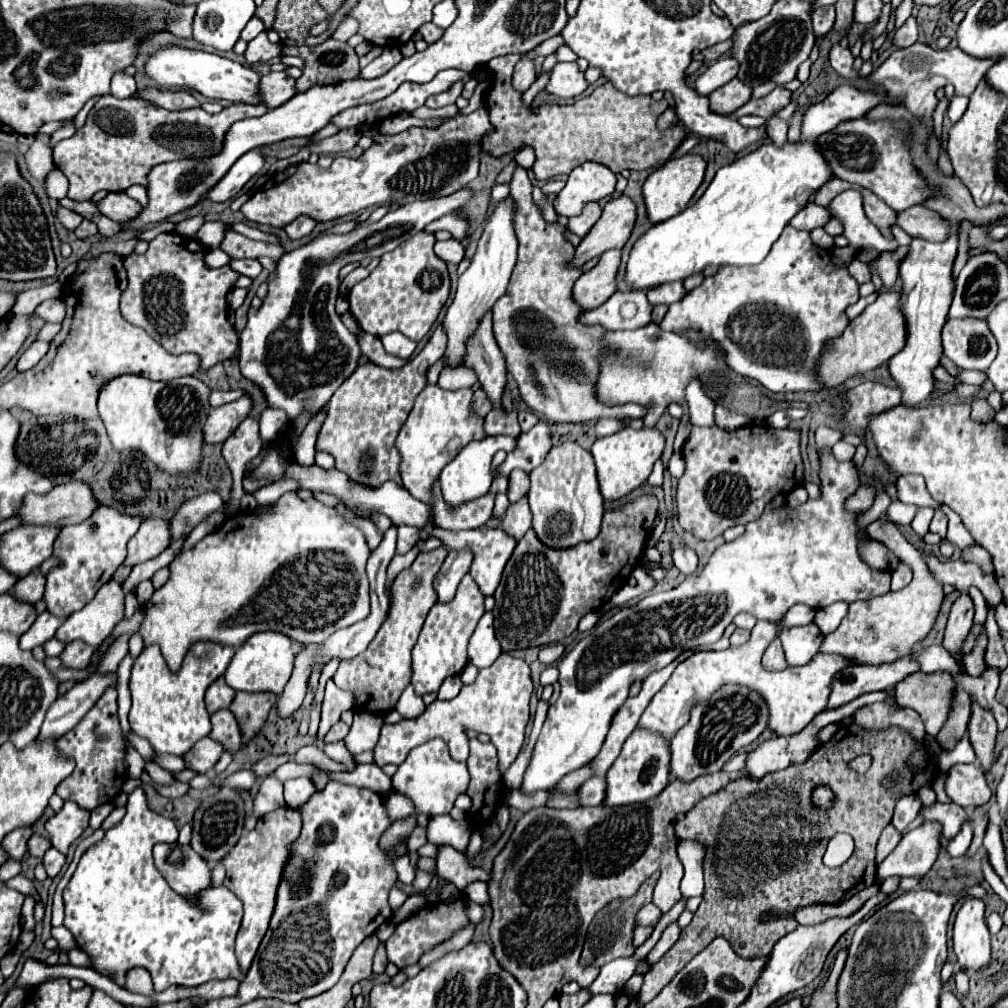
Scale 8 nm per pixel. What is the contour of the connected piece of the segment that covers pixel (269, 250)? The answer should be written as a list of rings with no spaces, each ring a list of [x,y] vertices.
[[[233,229],[225,231],[225,237],[221,241],[221,249],[233,257],[233,259],[241,259],[241,257],[261,257],[267,255],[273,261],[277,261],[283,255],[283,249],[275,243],[265,243],[265,241],[253,241],[247,239],[239,233],[235,233]]]

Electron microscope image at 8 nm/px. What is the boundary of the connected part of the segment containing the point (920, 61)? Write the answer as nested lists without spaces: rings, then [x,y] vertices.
[[[915,43],[907,49],[897,49],[875,73],[869,75],[869,81],[873,85],[881,85],[881,89],[885,89],[893,97],[903,97],[903,105],[915,117],[923,117],[927,125],[933,125],[931,115],[937,107],[935,91],[943,85],[952,84],[955,95],[969,97],[989,67],[991,61],[979,61],[977,57],[967,57],[967,53],[963,53],[957,47],[933,49],[925,43]]]

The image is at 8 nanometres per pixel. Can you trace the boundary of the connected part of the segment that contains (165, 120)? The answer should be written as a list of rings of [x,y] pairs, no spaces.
[[[111,95],[101,97],[87,115],[85,125],[65,141],[59,141],[53,149],[55,167],[69,179],[67,197],[73,201],[89,201],[97,191],[105,189],[119,193],[131,185],[143,185],[147,189],[147,173],[167,161],[177,159],[203,159],[215,157],[223,147],[227,129],[247,117],[261,117],[269,109],[265,105],[229,105],[217,115],[209,115],[203,109],[167,111],[143,99],[115,99]]]

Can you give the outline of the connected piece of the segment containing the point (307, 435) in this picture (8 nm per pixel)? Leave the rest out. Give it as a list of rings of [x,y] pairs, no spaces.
[[[317,415],[307,427],[305,431],[301,433],[301,437],[295,441],[295,447],[297,447],[297,455],[295,455],[295,461],[299,465],[313,465],[315,463],[315,441],[317,441],[317,433],[323,425],[325,417]]]

